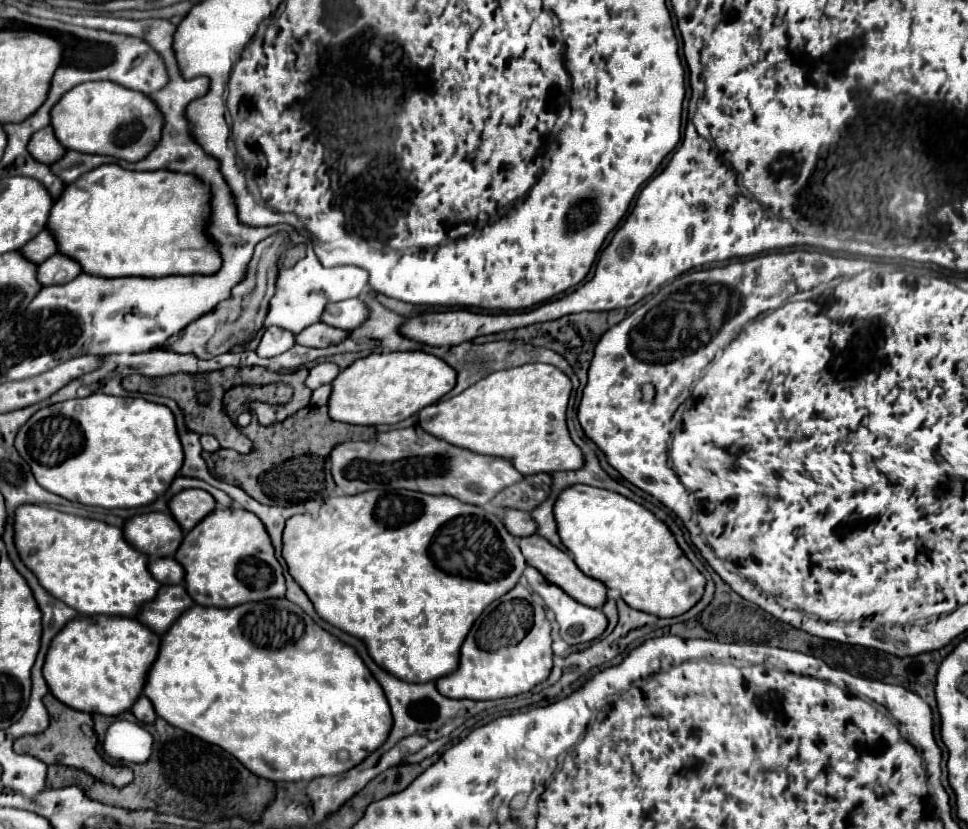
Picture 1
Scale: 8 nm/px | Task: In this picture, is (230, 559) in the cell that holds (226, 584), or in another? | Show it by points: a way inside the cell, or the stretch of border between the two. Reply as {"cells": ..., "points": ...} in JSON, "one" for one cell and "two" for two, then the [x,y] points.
{"cells":"one","points":[[227,572]]}

